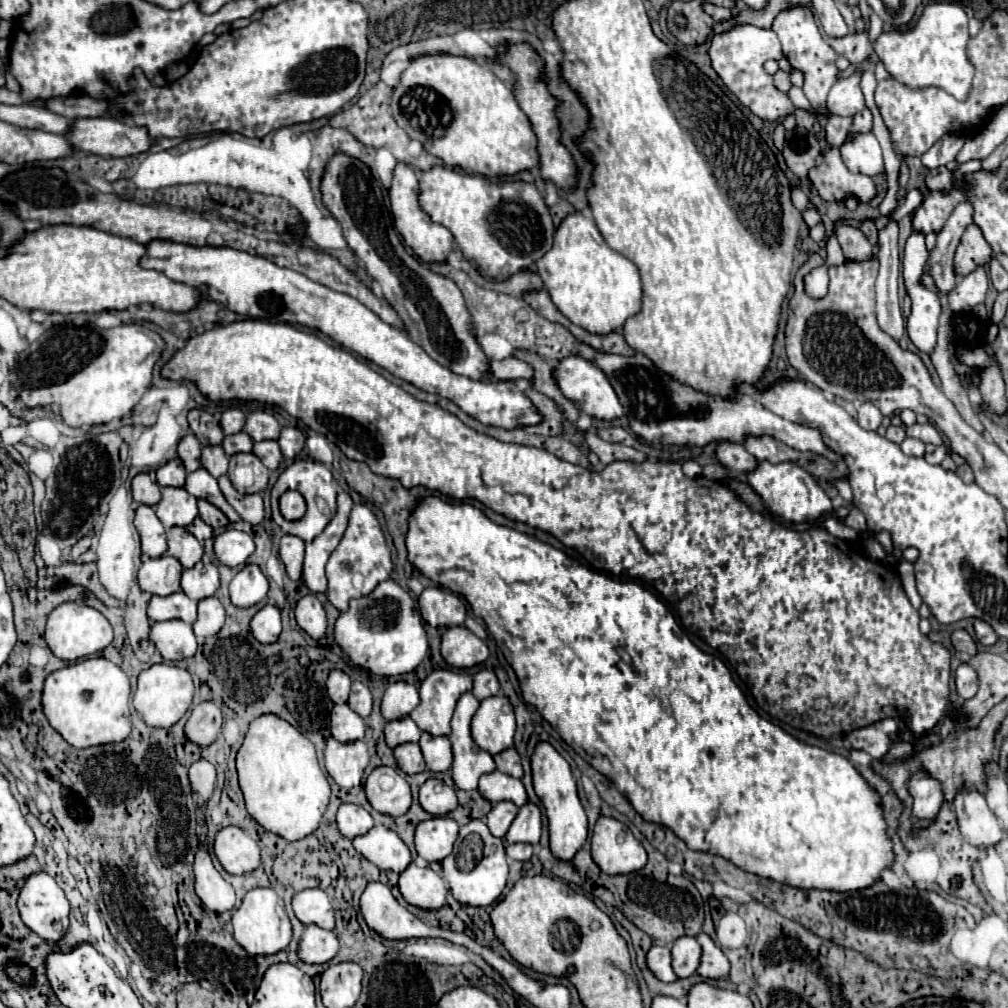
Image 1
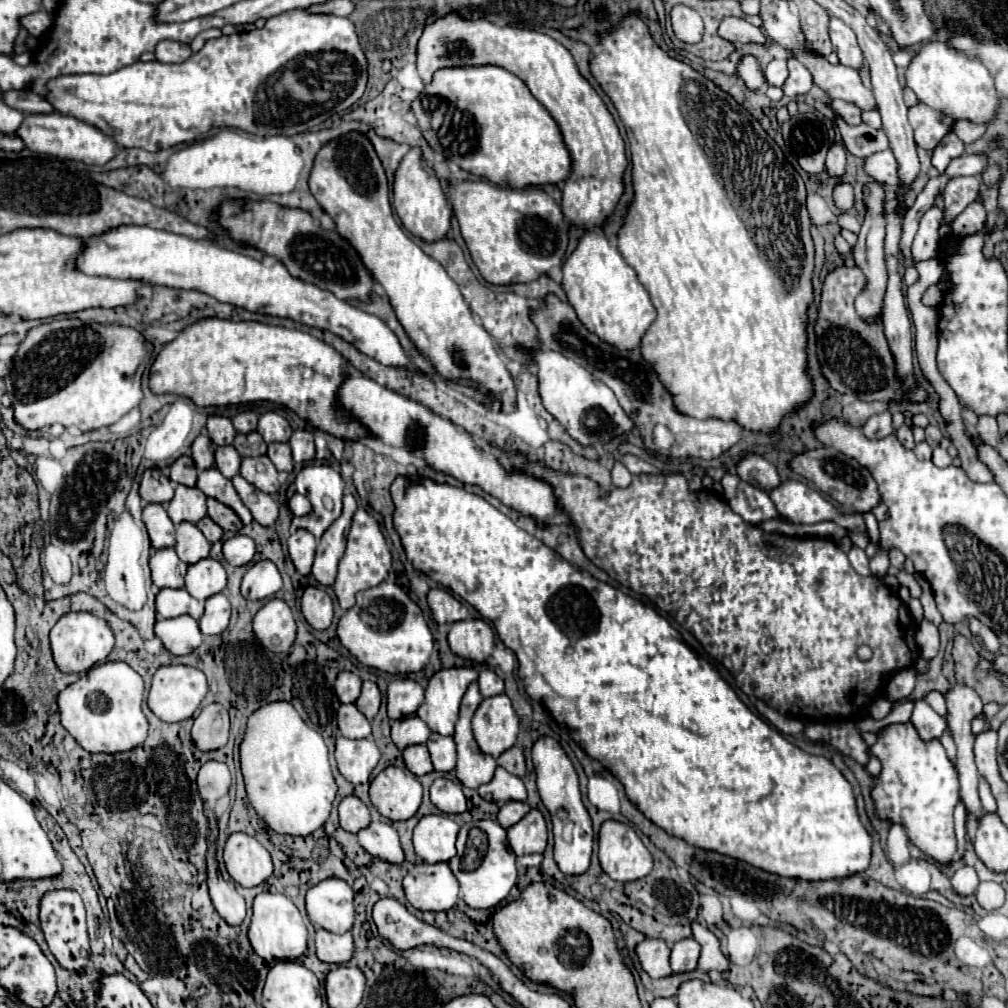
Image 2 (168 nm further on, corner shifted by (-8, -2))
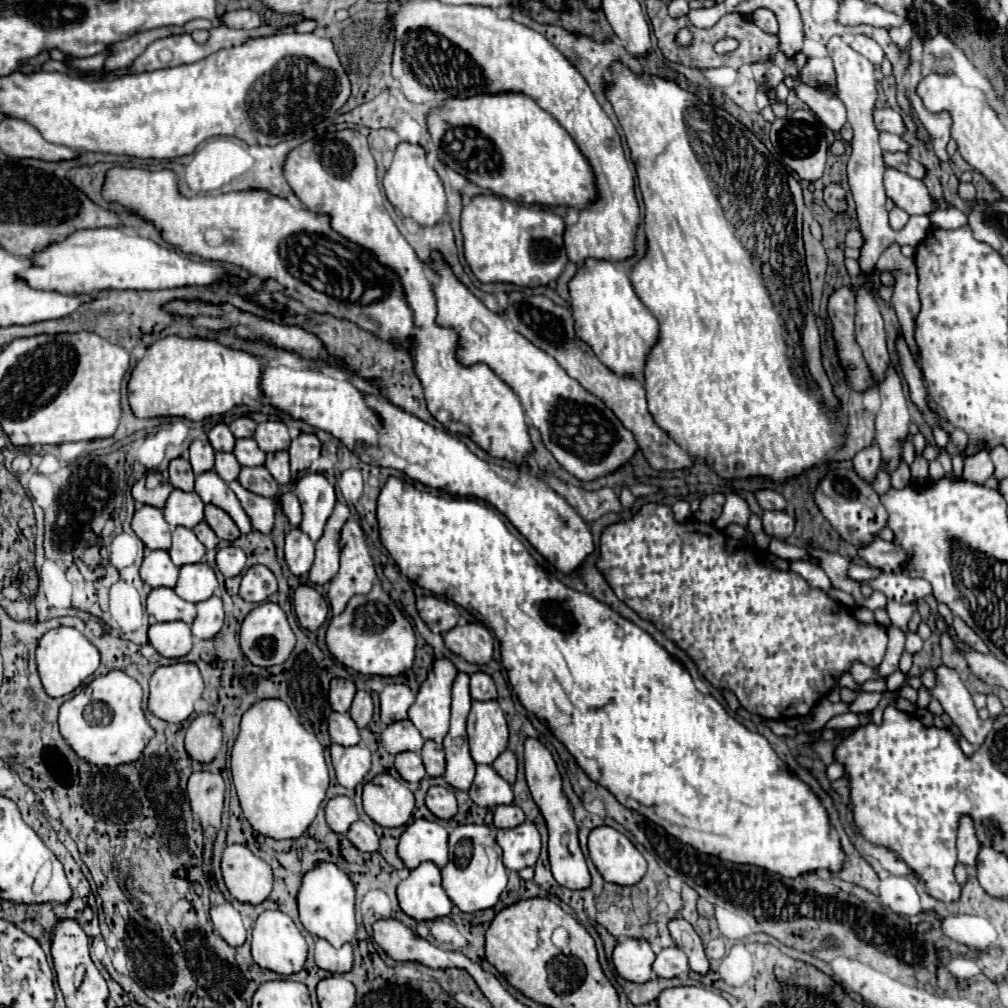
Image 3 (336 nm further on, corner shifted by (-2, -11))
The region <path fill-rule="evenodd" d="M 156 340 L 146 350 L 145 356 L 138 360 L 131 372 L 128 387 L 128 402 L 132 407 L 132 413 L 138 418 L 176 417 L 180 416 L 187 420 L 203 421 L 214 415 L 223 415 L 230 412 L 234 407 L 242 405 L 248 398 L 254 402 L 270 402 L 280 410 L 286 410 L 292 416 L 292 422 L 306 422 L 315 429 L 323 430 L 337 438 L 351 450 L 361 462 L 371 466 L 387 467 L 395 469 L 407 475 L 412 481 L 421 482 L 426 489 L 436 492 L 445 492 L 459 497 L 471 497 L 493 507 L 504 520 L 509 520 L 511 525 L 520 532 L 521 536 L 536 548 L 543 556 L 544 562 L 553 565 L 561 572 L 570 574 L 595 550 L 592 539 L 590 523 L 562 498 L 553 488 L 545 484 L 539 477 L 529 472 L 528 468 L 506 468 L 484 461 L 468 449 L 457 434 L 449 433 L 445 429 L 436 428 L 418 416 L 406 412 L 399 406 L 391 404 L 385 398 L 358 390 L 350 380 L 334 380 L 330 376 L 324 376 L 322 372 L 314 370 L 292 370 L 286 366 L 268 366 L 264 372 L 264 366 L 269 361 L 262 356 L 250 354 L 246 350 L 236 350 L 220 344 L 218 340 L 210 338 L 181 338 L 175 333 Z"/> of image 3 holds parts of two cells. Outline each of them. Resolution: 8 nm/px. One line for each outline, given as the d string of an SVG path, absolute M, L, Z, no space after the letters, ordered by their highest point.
M169 334L148 347L129 376L127 398L132 413L138 418L180 416L190 421L203 421L210 416L230 412L246 402L246 396L254 402L264 402L261 382L269 359L230 348L218 340Z
M268 366L262 374L262 392L265 392L264 404L270 402L280 410L286 410L292 416L292 422L306 422L315 429L323 430L337 438L351 450L361 462L371 466L387 467L395 469L407 475L412 481L421 482L426 489L436 492L445 492L459 497L471 497L493 507L504 520L509 520L511 525L520 532L521 536L536 548L543 556L544 562L553 565L561 572L570 574L595 550L592 539L590 523L562 498L553 488L545 484L539 477L529 472L528 468L506 468L484 461L468 449L457 434L449 433L445 429L436 428L418 416L406 412L399 406L391 404L385 398L358 390L350 380L334 380L330 376L324 376L322 372L314 370L292 370L286 366Z

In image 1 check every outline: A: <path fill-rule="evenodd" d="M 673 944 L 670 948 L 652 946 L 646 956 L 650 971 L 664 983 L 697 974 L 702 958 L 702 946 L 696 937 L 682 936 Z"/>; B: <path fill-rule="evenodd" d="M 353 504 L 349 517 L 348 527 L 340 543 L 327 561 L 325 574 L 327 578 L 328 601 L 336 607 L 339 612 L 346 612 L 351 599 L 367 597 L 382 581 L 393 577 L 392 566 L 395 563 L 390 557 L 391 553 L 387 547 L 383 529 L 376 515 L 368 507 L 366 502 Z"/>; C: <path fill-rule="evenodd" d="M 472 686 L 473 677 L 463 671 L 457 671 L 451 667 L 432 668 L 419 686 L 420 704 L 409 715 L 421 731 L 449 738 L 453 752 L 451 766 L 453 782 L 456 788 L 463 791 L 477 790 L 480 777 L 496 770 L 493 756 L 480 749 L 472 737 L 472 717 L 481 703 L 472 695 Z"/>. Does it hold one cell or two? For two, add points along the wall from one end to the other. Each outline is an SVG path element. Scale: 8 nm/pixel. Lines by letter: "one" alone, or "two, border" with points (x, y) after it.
A: two, border (670, 947), (671, 966), (680, 978)
B: one
C: two, border (470, 691), (467, 690), (457, 700), (450, 720), (450, 731), (447, 736)

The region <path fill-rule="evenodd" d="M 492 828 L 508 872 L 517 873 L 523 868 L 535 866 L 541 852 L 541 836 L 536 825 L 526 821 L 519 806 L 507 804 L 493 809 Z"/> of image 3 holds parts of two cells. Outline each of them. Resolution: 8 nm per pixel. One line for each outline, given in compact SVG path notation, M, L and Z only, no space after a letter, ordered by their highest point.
M507 804L496 807L492 810L492 828L510 829L523 824L526 816L522 809L516 804Z
M527 821L516 828L495 830L495 839L508 872L517 873L523 868L535 866L541 852L540 838L536 825Z

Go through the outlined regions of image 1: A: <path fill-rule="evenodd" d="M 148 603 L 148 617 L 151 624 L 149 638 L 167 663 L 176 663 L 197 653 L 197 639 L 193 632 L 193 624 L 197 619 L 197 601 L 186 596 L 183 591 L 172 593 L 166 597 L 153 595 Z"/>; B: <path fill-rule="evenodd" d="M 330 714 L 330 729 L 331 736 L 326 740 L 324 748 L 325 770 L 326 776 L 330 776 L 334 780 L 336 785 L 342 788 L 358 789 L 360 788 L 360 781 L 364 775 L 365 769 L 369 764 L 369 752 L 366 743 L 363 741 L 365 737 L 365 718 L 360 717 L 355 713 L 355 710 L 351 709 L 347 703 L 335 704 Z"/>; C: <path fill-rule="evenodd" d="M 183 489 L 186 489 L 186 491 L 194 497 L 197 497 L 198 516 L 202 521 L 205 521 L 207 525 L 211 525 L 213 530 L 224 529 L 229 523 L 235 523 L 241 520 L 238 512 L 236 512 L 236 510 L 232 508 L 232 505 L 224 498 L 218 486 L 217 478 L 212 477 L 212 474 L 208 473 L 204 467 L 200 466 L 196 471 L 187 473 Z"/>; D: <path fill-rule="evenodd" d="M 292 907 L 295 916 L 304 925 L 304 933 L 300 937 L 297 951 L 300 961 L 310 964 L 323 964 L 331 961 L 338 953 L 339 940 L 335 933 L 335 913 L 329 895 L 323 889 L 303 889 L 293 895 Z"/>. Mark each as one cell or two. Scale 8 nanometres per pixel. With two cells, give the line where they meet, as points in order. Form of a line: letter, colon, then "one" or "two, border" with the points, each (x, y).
A: two, border (152, 623), (154, 621), (175, 618), (192, 624)
B: two, border (331, 736), (341, 742), (362, 740)
C: two, border (197, 499), (203, 498), (211, 502), (231, 522)
D: two, border (304, 926), (313, 923), (322, 928), (334, 930)

